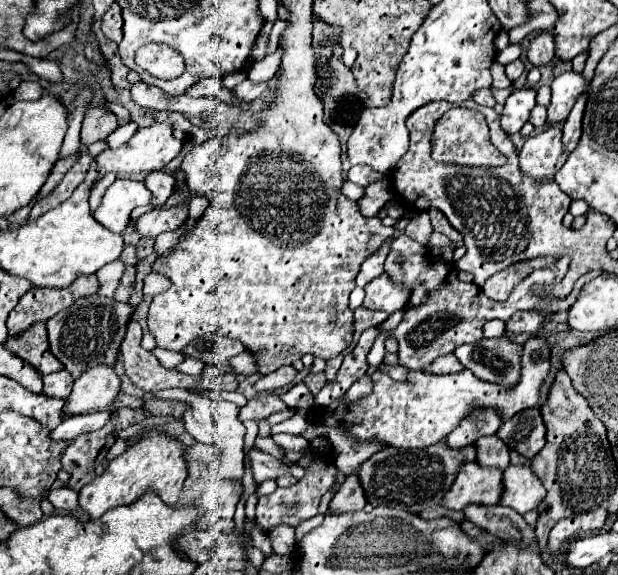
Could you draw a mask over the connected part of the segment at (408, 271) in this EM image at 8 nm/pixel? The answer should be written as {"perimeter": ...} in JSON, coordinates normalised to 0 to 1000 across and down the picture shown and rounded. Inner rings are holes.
{"perimeter":[[[647,409],[644,416],[634,419],[631,440],[621,454],[621,471],[638,496],[657,496],[657,503],[663,506],[663,520],[654,534],[650,558],[638,576],[631,576],[631,583],[641,586],[641,593],[644,593],[647,635],[654,635],[657,642],[670,642],[670,645],[683,645],[706,621],[731,614],[738,603],[744,603],[751,597],[777,593],[780,590],[780,565],[793,555],[822,558],[835,541],[871,541],[877,548],[919,541],[922,530],[932,525],[942,499],[955,485],[961,485],[974,475],[974,471],[955,471],[955,475],[939,482],[916,520],[861,517],[858,503],[864,492],[896,492],[896,489],[909,485],[906,454],[900,454],[896,464],[861,471],[845,492],[838,492],[832,499],[822,523],[803,527],[803,523],[793,523],[786,513],[773,513],[777,499],[770,492],[744,489],[738,457],[731,457],[731,454],[715,457],[715,450],[709,450],[709,457],[706,457],[702,447],[696,443],[696,433],[683,423],[673,423],[660,409]],[[644,443],[663,447],[663,461],[641,461]]]}

